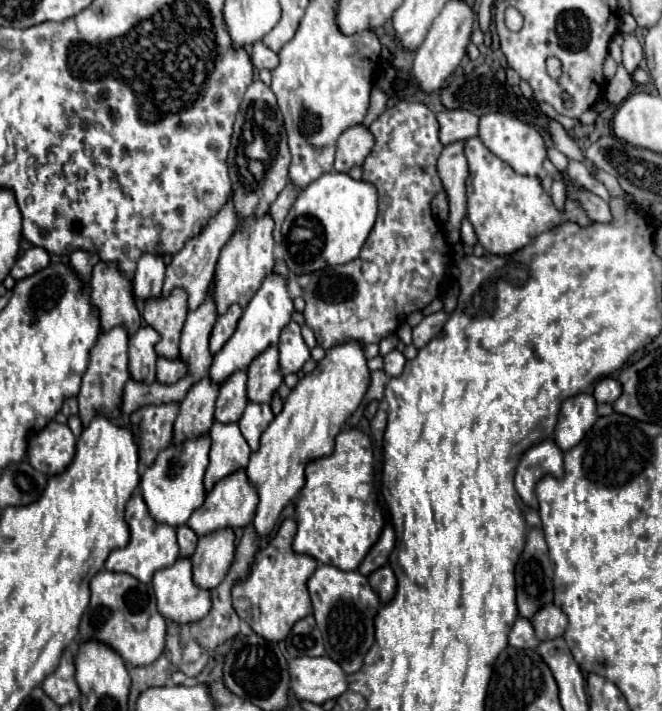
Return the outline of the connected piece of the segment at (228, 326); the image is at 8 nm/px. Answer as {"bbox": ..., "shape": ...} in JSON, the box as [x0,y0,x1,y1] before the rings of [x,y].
{"bbox":[210,305,242,353],"shape":[[[232,305],[228,307],[228,311],[224,315],[218,317],[214,329],[212,329],[212,335],[210,335],[210,351],[212,353],[218,353],[224,343],[232,337],[232,333],[236,331],[236,323],[242,315],[242,307],[240,305]]]}

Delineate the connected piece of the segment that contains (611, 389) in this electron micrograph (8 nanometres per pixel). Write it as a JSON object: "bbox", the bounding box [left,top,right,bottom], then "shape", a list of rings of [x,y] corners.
{"bbox":[594,377,622,403],"shape":[[[604,377],[596,383],[594,399],[598,403],[614,403],[622,395],[622,385],[616,377]]]}

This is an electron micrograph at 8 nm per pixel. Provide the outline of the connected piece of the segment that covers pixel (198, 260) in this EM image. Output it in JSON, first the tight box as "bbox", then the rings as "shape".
{"bbox":[162,193,238,309],"shape":[[[230,193],[228,201],[218,209],[218,213],[208,217],[208,221],[204,223],[202,231],[196,237],[188,239],[186,245],[182,247],[182,251],[178,251],[172,257],[172,263],[166,267],[166,279],[164,279],[162,295],[168,295],[168,291],[172,291],[174,287],[182,287],[188,293],[188,307],[196,309],[206,297],[206,291],[208,291],[208,287],[210,287],[210,283],[214,279],[214,271],[216,271],[220,251],[226,245],[226,241],[232,235],[232,231],[236,229],[236,225],[238,225],[238,215],[236,215],[232,193]]]}

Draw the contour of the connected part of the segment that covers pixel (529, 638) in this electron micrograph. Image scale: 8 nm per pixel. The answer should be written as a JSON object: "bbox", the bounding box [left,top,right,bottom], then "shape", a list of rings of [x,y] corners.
{"bbox":[508,617,538,649],"shape":[[[518,617],[510,635],[508,635],[508,643],[518,649],[534,649],[538,645],[538,639],[534,635],[532,623],[524,617]]]}

